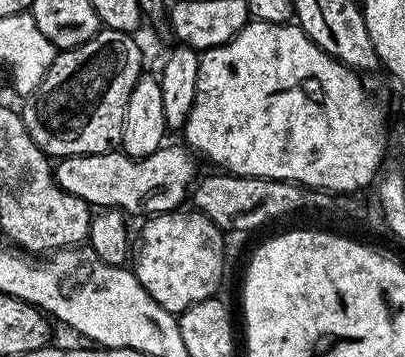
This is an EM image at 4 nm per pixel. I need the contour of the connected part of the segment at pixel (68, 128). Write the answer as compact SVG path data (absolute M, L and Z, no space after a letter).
M98 30L97 34L83 45L70 47L54 54L53 63L45 71L43 81L24 100L23 118L25 128L41 147L42 153L50 157L66 155L90 155L107 153L120 144L123 133L123 113L127 113L127 100L131 89L143 78L141 71L141 47L127 31Z

